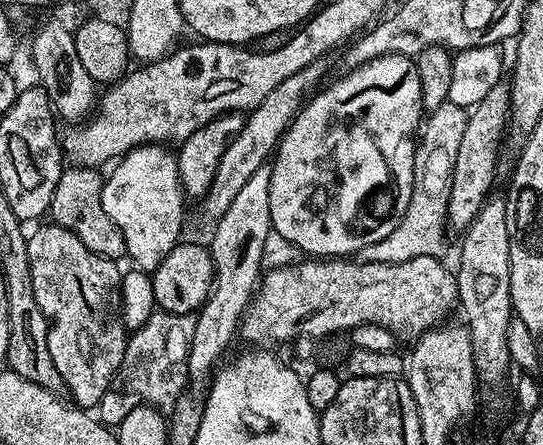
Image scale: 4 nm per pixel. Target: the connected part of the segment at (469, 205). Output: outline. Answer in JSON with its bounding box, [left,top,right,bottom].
[447,84,509,232]

